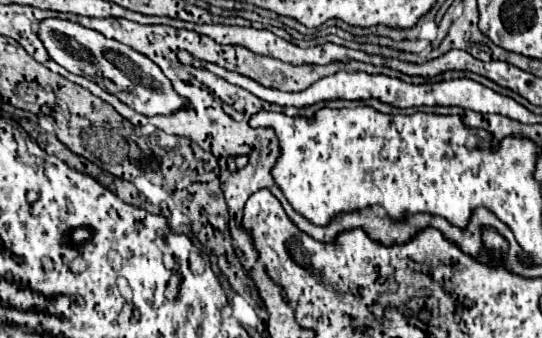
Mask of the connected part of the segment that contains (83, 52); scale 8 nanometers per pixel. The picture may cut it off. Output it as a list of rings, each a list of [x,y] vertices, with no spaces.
[[[44,19],[40,21],[38,35],[48,51],[48,55],[68,69],[74,75],[82,75],[94,83],[98,83],[102,89],[118,97],[124,105],[134,109],[140,115],[154,117],[154,115],[170,115],[180,111],[182,107],[188,109],[188,99],[180,97],[170,79],[160,71],[160,67],[148,59],[146,55],[134,51],[128,45],[122,45],[120,41],[106,39],[104,35],[84,29],[82,25],[76,25],[72,21],[62,19]]]

